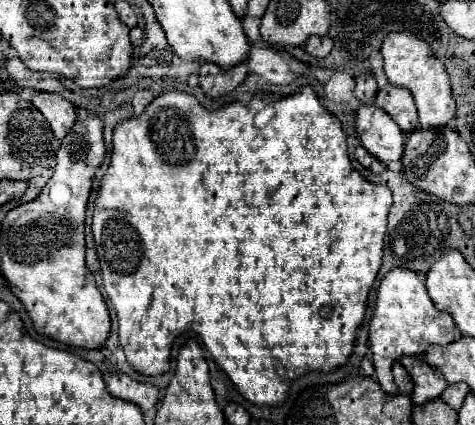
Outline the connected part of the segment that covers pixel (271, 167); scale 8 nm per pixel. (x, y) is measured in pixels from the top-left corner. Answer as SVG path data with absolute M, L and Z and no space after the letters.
M303 86L299 92L267 104L256 116L243 102L231 102L217 110L207 110L193 94L181 90L161 92L141 116L125 118L115 126L111 164L101 178L93 210L93 238L97 258L101 262L103 286L117 312L119 342L127 360L141 374L163 374L169 370L169 348L179 334L177 330L195 330L203 338L203 344L211 352L213 360L227 372L231 382L247 400L259 406L281 404L287 396L289 382L299 378L305 370L329 372L347 362L353 350L355 330L365 316L369 288L381 266L391 202L391 190L385 184L365 180L351 166L341 122L321 106L311 86Z

